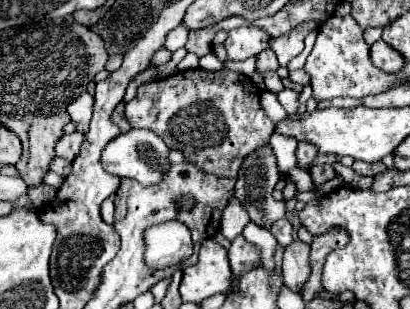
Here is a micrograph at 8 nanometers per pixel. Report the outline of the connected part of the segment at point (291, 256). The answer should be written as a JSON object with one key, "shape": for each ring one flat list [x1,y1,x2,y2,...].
{"shape":[[294,239,290,243,290,247,286,247,286,251,284,251,284,265,282,265,284,283,296,293,300,293,300,285,310,275,308,253,310,253,310,245,300,239]]}

